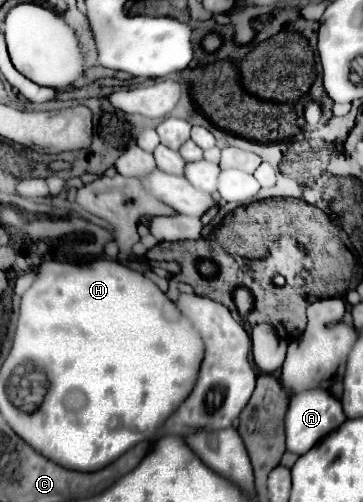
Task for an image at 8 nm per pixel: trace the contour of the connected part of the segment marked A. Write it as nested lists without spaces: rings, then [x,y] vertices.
[[[310,389],[294,395],[290,399],[290,407],[286,413],[286,447],[292,453],[304,455],[312,445],[316,445],[320,439],[324,439],[332,429],[338,429],[344,423],[344,411],[336,397],[332,397],[324,389]]]

